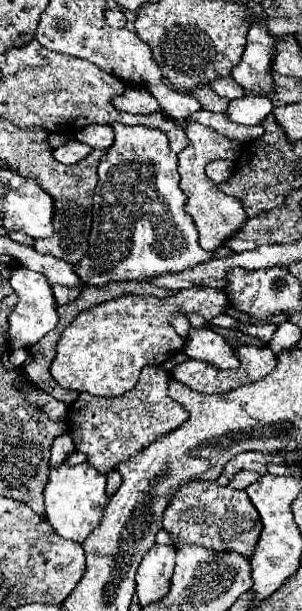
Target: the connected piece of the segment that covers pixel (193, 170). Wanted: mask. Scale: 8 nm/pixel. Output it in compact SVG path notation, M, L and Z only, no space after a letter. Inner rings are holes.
M188 122L188 128L186 128L186 136L190 138L190 146L184 148L180 154L178 154L178 174L180 174L180 188L182 192L188 196L188 202L186 202L186 210L188 214L194 218L196 222L196 228L200 232L200 246L204 250L216 250L222 246L222 242L226 238L230 238L232 234L236 234L242 224L246 222L246 212L244 208L240 206L240 200L236 198L230 198L226 196L224 192L218 190L218 186L206 176L204 168L208 162L212 160L218 160L218 158L226 158L226 160L236 160L238 154L242 152L242 146L234 140L228 140L226 136L218 134L216 130L212 128L206 128L202 124L196 124L196 122Z

